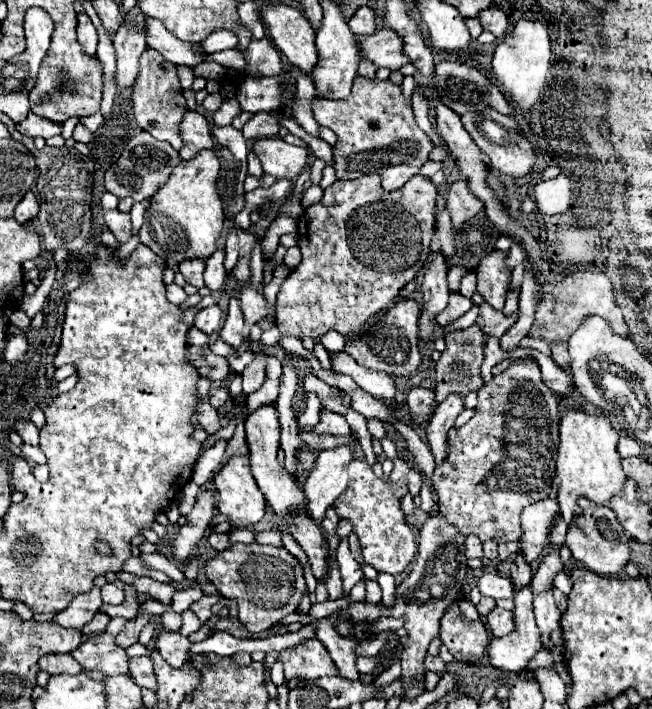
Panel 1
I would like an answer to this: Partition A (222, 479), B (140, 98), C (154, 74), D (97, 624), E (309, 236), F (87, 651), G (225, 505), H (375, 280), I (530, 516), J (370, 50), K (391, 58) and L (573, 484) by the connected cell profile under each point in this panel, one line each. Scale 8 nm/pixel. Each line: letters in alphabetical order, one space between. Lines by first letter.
A G
B C
D
E H
F
I
J K
L

